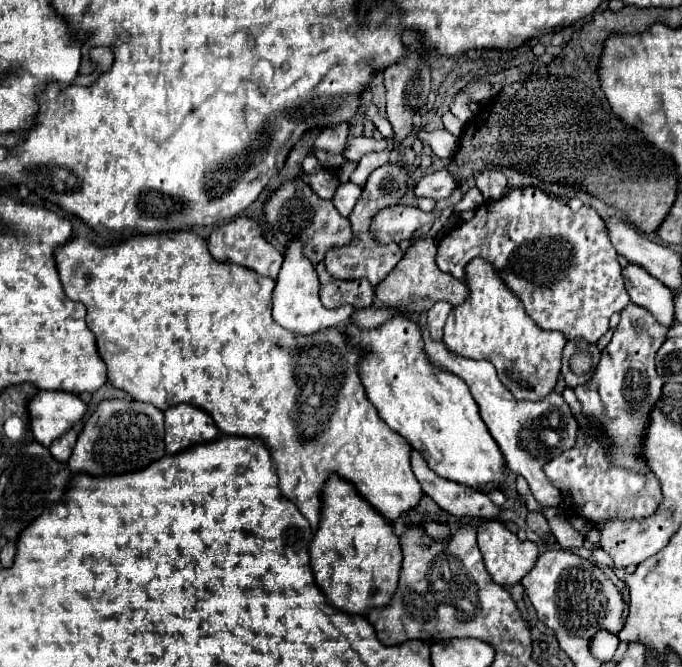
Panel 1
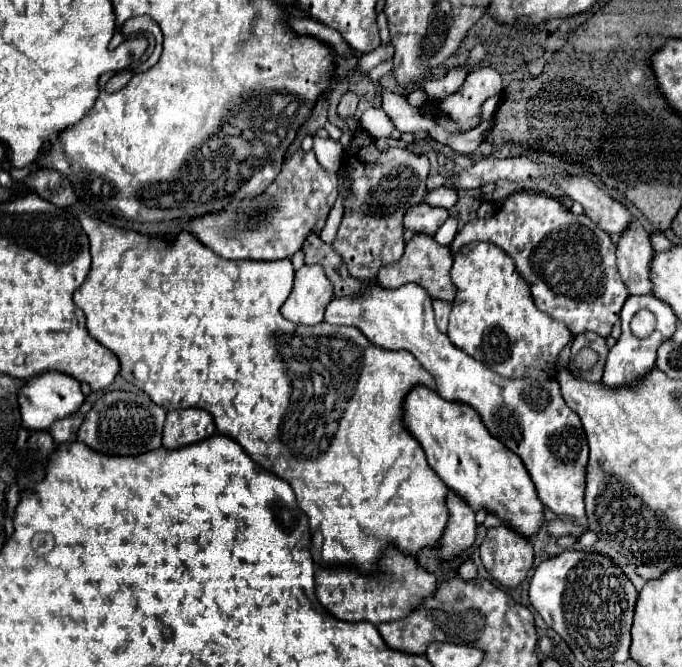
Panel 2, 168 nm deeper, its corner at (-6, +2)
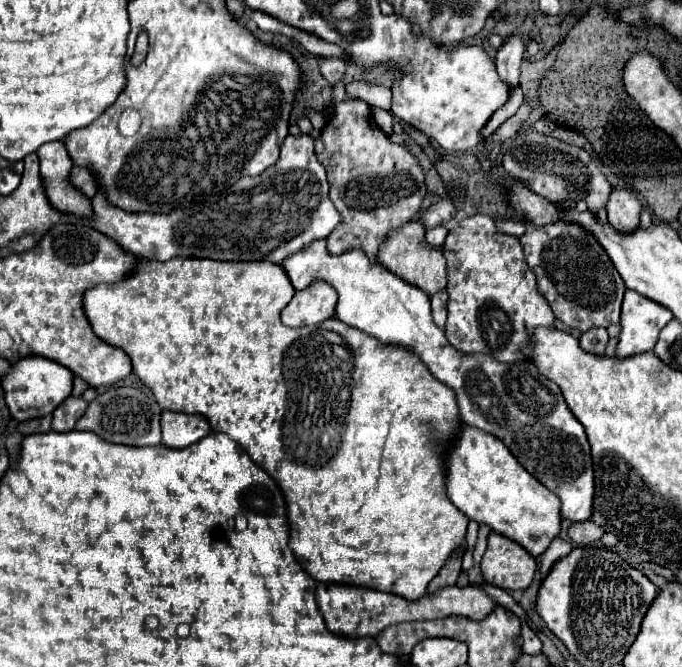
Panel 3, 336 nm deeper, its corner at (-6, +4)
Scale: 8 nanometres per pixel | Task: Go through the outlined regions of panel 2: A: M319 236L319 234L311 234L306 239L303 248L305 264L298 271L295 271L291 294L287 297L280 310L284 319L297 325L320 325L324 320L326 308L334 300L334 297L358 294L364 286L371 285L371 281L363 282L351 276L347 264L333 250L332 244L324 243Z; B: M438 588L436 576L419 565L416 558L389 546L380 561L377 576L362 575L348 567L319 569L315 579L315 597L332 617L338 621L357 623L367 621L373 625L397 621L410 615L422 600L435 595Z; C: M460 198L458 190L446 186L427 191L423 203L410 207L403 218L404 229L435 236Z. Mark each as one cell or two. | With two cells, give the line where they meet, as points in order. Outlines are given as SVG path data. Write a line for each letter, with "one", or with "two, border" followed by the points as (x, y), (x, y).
A: two, border (305, 264), (317, 263), (322, 268), (333, 287), (334, 296)
B: one
C: two, border (424, 202), (432, 206), (444, 207), (450, 212)

